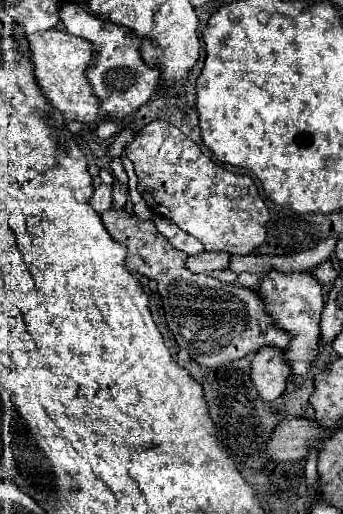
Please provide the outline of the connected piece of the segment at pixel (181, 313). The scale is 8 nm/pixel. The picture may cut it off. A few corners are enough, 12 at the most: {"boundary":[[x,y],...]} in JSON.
{"boundary":[[105,210],[125,266],[159,284],[167,326],[219,368],[285,348],[253,290],[191,274],[151,220]]}

